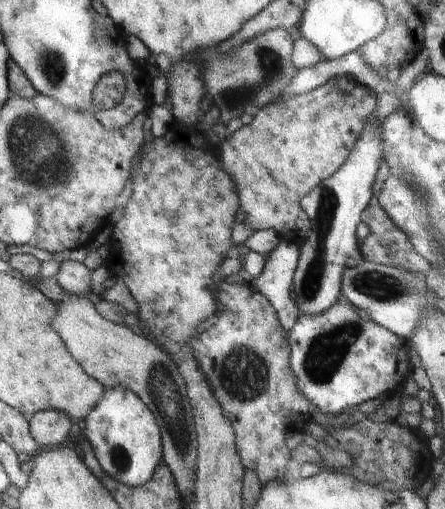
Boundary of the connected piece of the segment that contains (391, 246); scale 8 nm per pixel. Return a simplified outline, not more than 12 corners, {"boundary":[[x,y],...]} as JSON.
{"boundary":[[384,161],[367,208],[370,236],[359,245],[365,261],[427,274],[415,252],[377,196],[388,178]]}

